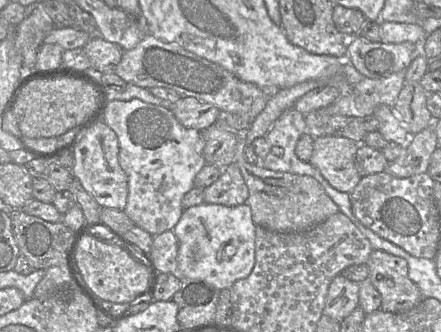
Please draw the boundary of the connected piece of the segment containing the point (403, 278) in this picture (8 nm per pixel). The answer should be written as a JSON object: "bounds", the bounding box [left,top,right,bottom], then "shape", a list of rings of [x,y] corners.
{"bounds":[366,250,424,313],"shape":[[[372,250],[366,265],[370,282],[381,295],[382,311],[404,313],[424,299],[419,287],[408,277],[405,259],[382,250]]]}

